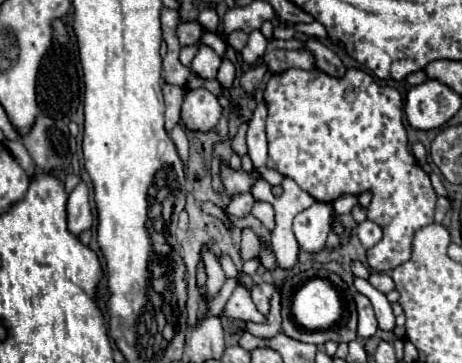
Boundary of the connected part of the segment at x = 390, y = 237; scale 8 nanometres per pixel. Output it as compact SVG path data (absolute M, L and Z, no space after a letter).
M290 68L274 74L264 90L268 104L266 136L268 136L268 168L292 178L312 198L332 202L340 194L362 194L372 190L368 218L378 222L384 230L382 240L366 252L368 264L376 272L392 272L404 264L412 252L412 236L418 228L432 224L436 194L428 174L422 172L416 158L410 154L406 130L402 124L402 96L392 86L378 86L374 78L362 70L348 68L344 78L332 78L320 70Z

